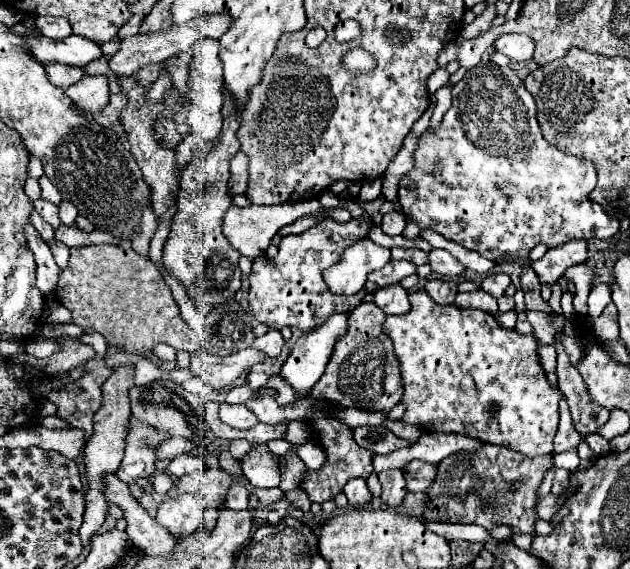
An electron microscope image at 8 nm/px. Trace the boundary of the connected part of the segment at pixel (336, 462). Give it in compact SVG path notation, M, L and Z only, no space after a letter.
M325 401L325 405L321 407L315 407L311 411L311 417L309 417L309 427L313 429L313 433L317 435L317 441L321 445L321 449L325 451L325 463L321 465L321 469L313 471L313 469L307 469L307 477L301 481L301 487L305 489L307 497L311 503L325 503L325 501L331 501L335 499L345 483L353 477L361 477L361 479L367 479L371 473L373 473L373 451L365 451L363 447L359 447L353 439L353 429L347 427L343 421L339 421L335 417L335 411L343 411L345 407L341 407L339 403L331 403L331 401Z

